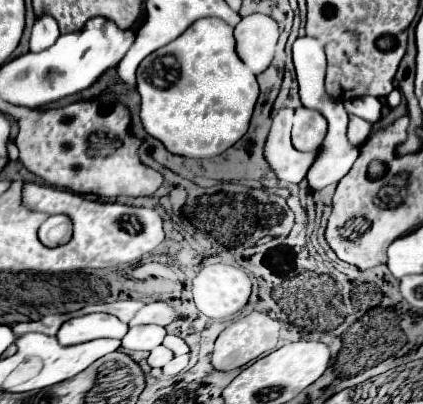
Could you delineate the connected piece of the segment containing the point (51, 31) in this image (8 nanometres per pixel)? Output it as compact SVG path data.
M53 17L37 19L33 25L33 33L31 33L31 51L39 53L39 51L49 49L57 37L59 37L59 27L53 21Z

